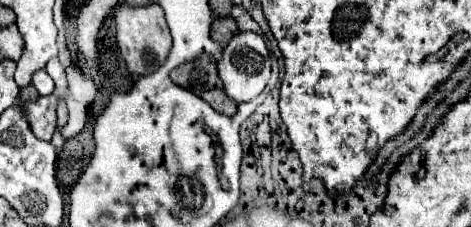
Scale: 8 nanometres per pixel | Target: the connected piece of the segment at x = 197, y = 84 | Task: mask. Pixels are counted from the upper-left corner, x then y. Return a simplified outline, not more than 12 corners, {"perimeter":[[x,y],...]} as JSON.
{"perimeter":[[199,56],[171,80],[201,96],[217,84],[217,60]]}

